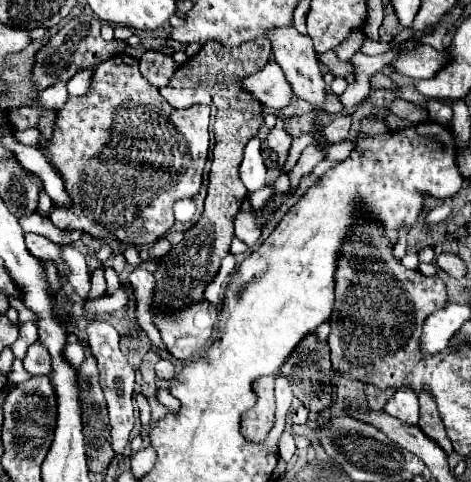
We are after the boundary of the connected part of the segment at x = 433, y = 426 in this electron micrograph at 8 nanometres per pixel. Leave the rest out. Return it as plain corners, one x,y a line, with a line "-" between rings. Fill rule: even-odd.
420,393
420,421
418,421
418,427
422,427
422,431
426,431
426,435
430,435
430,439
434,439
446,451
446,455
452,455
452,443
446,435
444,423
438,415
434,397
430,393

